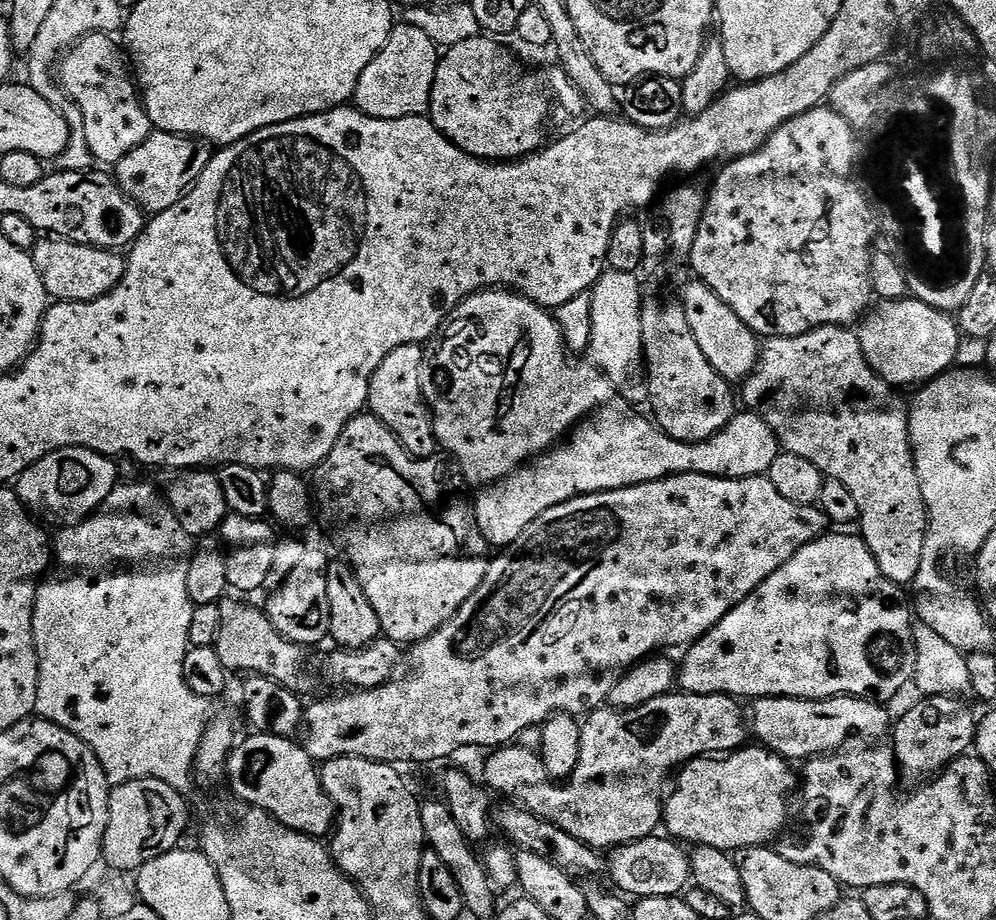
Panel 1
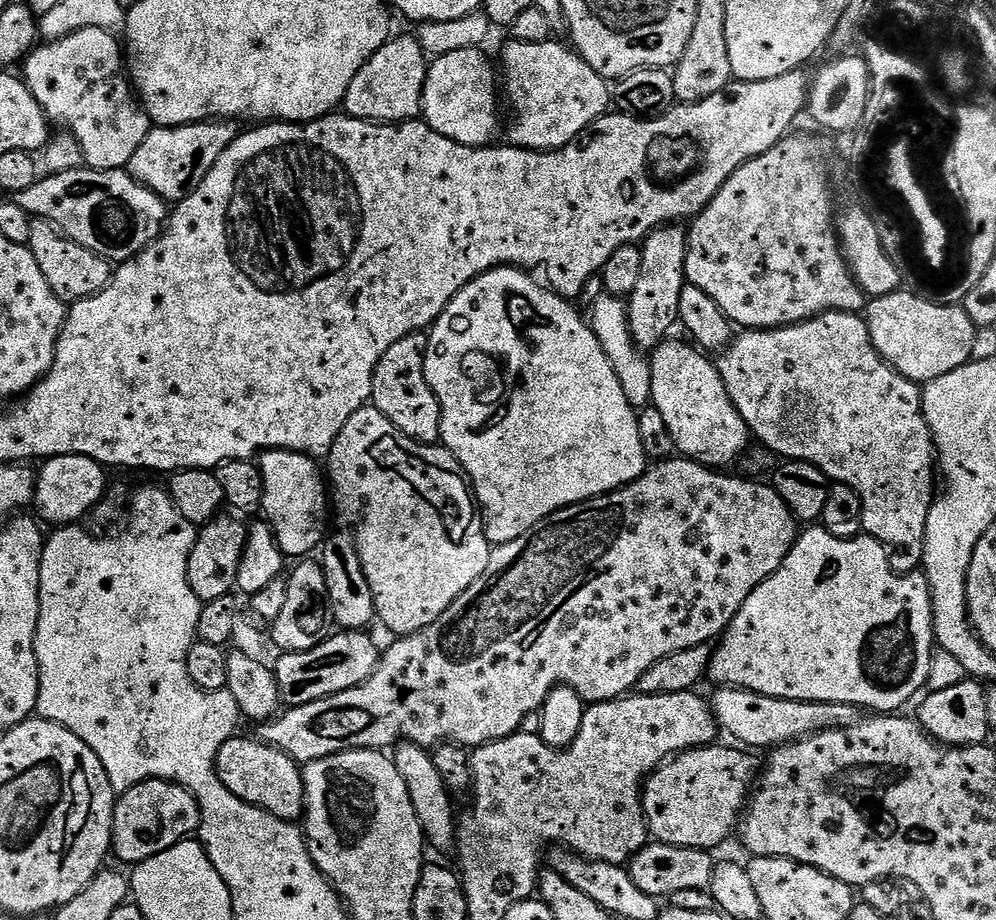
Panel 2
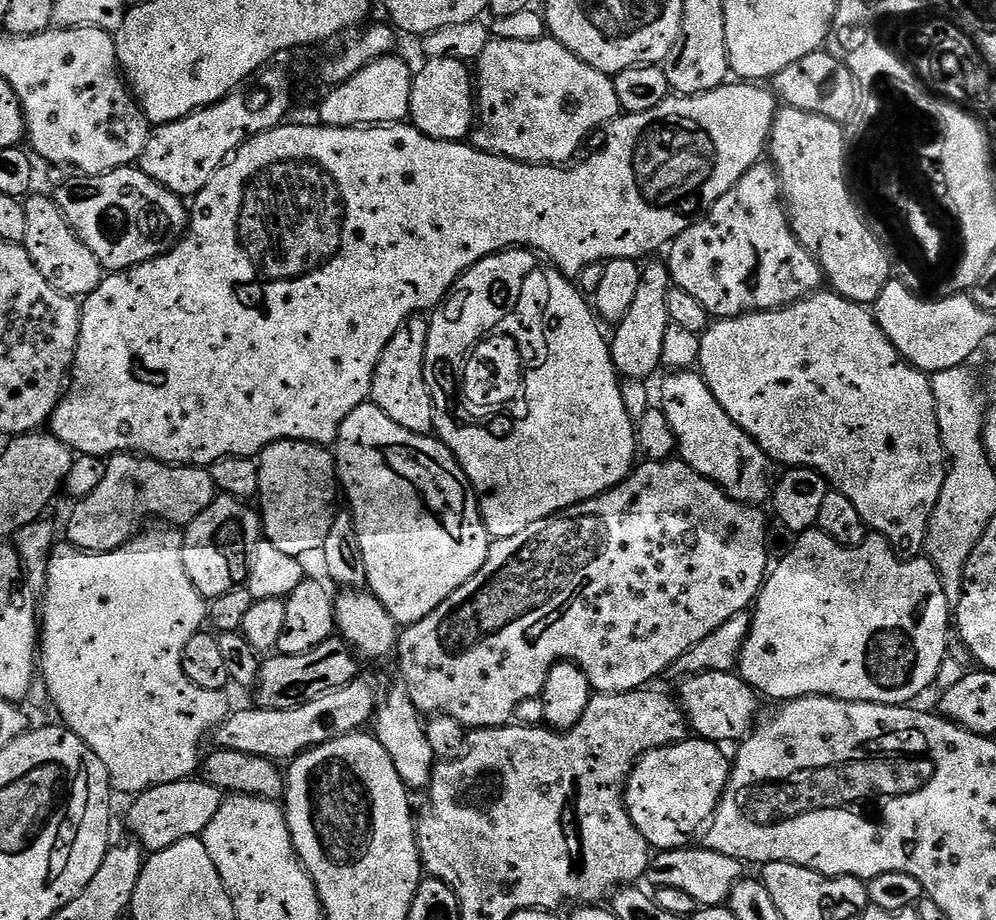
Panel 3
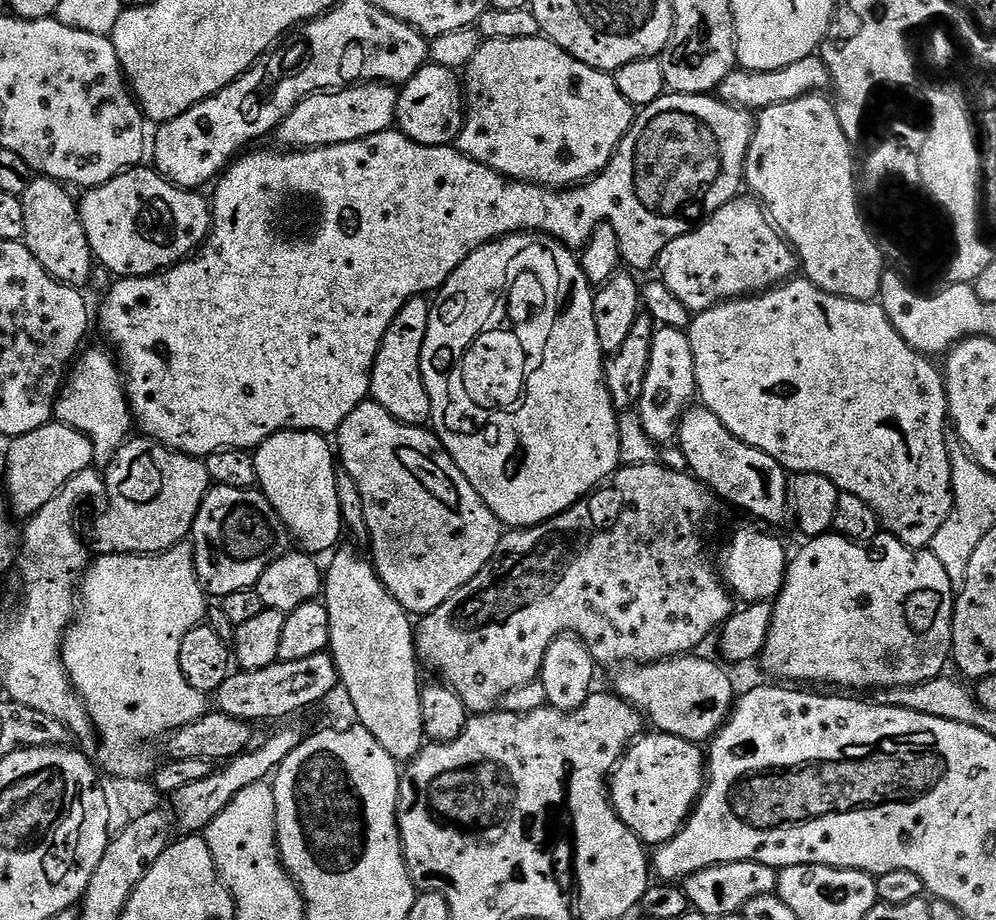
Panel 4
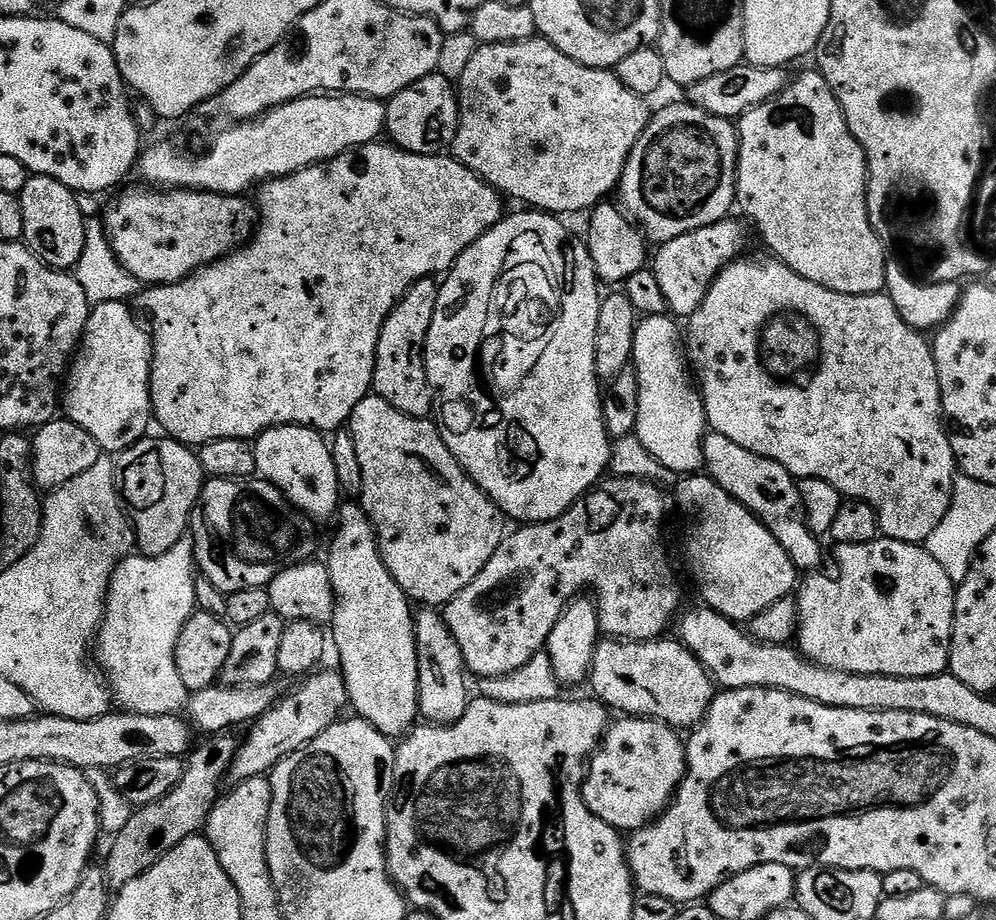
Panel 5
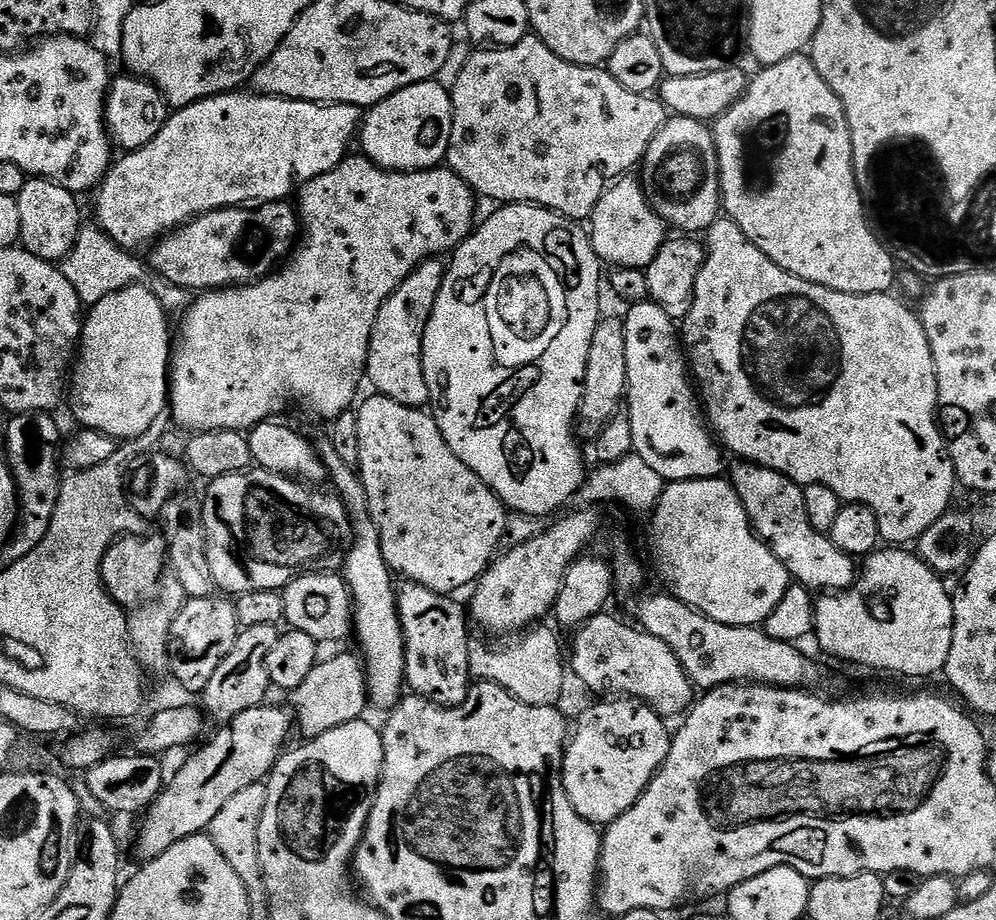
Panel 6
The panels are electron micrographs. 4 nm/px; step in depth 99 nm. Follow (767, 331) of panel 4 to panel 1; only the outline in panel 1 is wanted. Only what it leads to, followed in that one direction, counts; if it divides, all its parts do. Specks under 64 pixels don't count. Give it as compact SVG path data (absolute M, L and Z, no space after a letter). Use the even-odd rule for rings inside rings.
M826 326L825 328L815 328L801 336L773 336L765 339L760 350L760 359L756 361L752 375L743 381L742 387L744 387L743 407L757 412L766 422L766 426L770 426L770 430L774 430L783 451L798 454L798 458L806 458L809 462L814 462L814 466L818 466L827 479L842 482L842 486L846 486L846 490L850 490L850 494L854 494L860 511L858 535L861 540L866 542L870 554L874 554L874 562L878 562L878 570L882 570L882 574L886 574L886 578L890 578L890 582L901 586L911 585L922 564L924 532L928 530L928 507L922 498L922 486L918 482L918 470L912 453L912 439L908 429L908 408L905 401L903 404L896 397L897 389L884 381L872 369L870 362L866 362L866 358L862 354L859 335L848 326L838 328Z

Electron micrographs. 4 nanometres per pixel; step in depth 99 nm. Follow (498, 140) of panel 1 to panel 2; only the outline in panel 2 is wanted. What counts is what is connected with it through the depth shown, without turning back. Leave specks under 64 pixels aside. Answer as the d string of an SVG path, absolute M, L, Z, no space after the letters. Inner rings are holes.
M471 48L435 57L428 66L420 103L424 123L438 134L471 148L489 147L500 128L500 116L496 113L498 72L482 53L480 48Z

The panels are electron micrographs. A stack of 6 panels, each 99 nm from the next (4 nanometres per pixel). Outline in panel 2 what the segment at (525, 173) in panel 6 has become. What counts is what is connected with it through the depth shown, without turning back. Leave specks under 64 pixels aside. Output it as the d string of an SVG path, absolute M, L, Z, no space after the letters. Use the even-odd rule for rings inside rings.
M549 38L542 42L522 42L521 40L509 39L509 44L505 46L504 53L500 60L504 63L504 72L502 68L502 96L508 99L508 104L512 107L512 125L508 128L507 143L514 148L529 148L531 152L552 152L555 148L565 148L581 134L588 131L588 127L595 122L599 116L605 115L610 108L610 84L603 76L599 76L588 63L581 58L567 43L555 44L555 39Z

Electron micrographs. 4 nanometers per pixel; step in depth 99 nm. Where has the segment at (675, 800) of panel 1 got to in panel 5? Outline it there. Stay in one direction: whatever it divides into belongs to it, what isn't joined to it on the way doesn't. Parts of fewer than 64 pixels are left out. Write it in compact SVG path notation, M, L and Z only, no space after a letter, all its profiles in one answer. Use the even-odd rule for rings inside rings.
M620 718L604 734L595 752L592 753L582 777L580 793L586 806L602 822L621 834L637 832L639 828L659 819L672 797L677 795L687 768L686 744L675 728L661 724L659 720L643 718Z

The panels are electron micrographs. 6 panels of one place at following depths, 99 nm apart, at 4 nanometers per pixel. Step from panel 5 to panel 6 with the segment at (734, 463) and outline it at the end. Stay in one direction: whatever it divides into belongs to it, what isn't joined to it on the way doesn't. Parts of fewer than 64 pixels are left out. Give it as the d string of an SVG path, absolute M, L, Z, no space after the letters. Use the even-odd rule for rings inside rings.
M736 462L732 468L732 476L730 475L730 483L746 510L752 529L767 544L768 549L775 554L778 562L782 562L782 566L786 566L789 577L795 583L801 584L803 588L809 590L824 588L820 590L828 594L844 592L856 583L858 579L857 561L853 557L842 554L842 550L838 550L838 546L834 546L831 538L823 532L814 530L814 526L810 526L810 518L804 509L804 488L801 485L778 474L773 468L764 468L760 464L747 462Z

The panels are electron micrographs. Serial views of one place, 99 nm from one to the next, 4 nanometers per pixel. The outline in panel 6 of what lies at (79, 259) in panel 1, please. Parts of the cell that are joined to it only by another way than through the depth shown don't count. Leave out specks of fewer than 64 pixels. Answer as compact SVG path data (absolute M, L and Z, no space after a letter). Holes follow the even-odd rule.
M25 179L18 202L18 214L22 221L20 244L29 252L43 260L63 261L74 246L82 227L80 204L77 193L66 190L49 180Z

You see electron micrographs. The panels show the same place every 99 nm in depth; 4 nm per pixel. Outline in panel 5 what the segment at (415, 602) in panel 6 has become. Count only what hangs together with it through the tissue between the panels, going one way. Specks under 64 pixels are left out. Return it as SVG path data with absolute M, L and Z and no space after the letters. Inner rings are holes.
M424 606L415 613L416 618L416 653L418 654L418 698L419 715L427 723L453 724L466 714L470 703L468 696L469 673L464 666L462 650L454 642L454 634L446 626L443 615L435 607Z

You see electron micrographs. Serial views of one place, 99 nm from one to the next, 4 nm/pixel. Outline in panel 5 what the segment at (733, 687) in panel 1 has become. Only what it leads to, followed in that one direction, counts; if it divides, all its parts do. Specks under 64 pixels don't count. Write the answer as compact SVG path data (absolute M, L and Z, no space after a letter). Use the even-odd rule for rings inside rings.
M877 538L868 544L842 544L835 549L836 564L840 567L840 573L831 580L828 576L812 574L808 580L799 585L796 605L798 606L798 618L800 623L796 626L795 639L798 641L798 651L801 656L813 660L819 668L830 670L846 670L850 674L882 674L883 676L939 676L948 671L948 655L952 645L952 623L954 622L954 606L956 605L957 585L950 582L946 570L934 562L927 547L918 544L907 544L887 538Z

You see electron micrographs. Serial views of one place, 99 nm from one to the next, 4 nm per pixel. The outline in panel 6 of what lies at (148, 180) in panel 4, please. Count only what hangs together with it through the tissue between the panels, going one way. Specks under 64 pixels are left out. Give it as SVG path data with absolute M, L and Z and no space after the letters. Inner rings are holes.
M273 202L249 208L241 206L203 212L201 216L194 216L188 223L161 235L151 245L152 253L146 256L147 263L158 274L170 278L174 286L182 286L196 294L263 280L287 261L301 235L300 217L297 209L290 205L288 202Z

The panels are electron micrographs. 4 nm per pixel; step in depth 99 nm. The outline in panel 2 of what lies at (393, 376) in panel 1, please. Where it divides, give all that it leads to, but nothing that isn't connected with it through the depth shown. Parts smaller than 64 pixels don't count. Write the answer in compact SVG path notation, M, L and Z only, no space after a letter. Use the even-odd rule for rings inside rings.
M423 331L412 332L406 338L394 342L394 346L390 346L386 354L382 354L372 375L370 404L386 418L390 418L390 422L394 422L394 426L398 426L398 430L402 430L406 438L419 444L439 445L442 414L438 398L426 382L424 369L426 349L428 349L428 338Z

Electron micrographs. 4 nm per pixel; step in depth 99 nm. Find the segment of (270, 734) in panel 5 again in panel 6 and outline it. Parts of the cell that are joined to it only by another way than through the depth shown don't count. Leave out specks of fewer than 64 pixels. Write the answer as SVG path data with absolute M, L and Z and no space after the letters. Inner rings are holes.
M355 651L352 652L340 652L329 660L321 659L302 681L302 686L290 693L294 724L304 738L321 736L326 734L326 730L346 726L346 722L361 719L365 715L364 711L370 708L368 673L364 671L363 659Z

